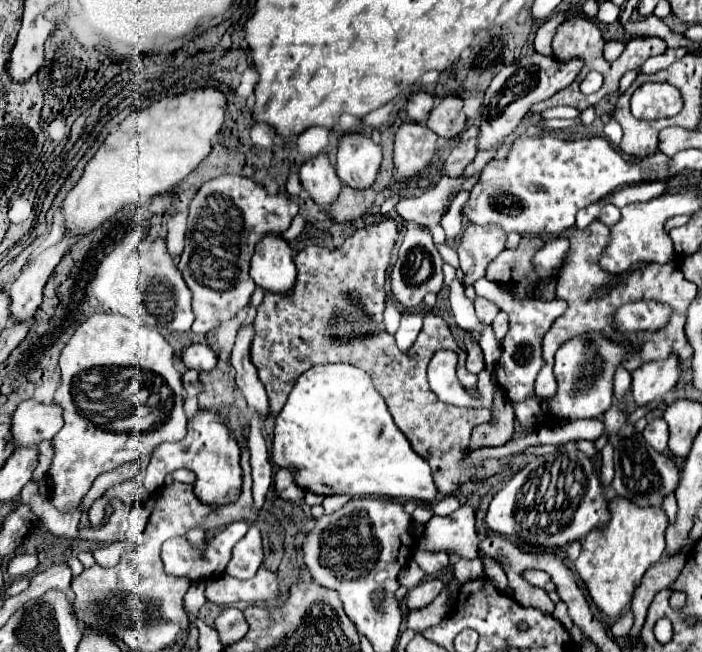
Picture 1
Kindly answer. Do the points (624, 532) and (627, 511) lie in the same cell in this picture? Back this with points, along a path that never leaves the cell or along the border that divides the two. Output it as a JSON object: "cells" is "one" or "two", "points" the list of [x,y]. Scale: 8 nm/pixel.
{"cells":"one","points":[[619,531],[616,521]]}

